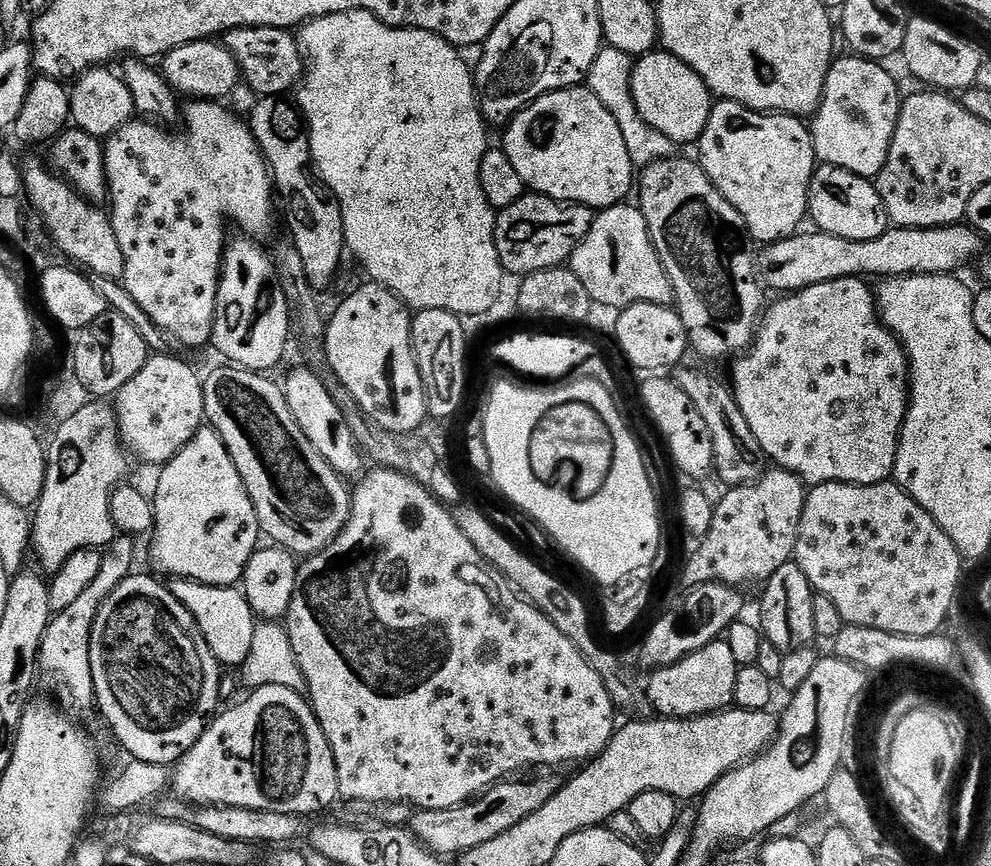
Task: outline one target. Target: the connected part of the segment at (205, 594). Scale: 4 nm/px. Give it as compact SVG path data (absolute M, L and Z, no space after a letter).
M173 579L170 584L174 598L194 614L194 622L198 622L198 630L202 630L202 638L206 638L206 646L210 646L210 654L225 669L243 669L246 658L250 658L250 645L254 643L254 630L258 617L253 612L250 602L244 597L239 587L210 586L197 580Z

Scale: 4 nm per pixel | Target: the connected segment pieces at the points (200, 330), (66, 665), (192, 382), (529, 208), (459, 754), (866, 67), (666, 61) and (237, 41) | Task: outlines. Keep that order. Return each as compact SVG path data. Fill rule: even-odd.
M193 99L191 102L185 103L182 108L182 125L184 124L184 132L180 132L177 136L171 136L167 127L161 126L159 123L153 122L147 118L133 118L127 124L121 126L112 136L107 137L104 144L104 161L106 162L106 174L108 175L108 194L107 199L112 200L112 208L110 207L110 215L112 225L114 226L114 238L118 238L118 246L122 250L122 258L124 259L124 279L122 281L124 288L130 294L130 298L134 298L134 302L138 302L138 306L142 306L142 310L146 310L146 314L150 314L150 318L157 326L162 329L173 341L176 340L180 344L185 344L188 348L200 348L203 344L207 345L212 339L212 323L216 317L216 295L218 294L218 286L220 285L220 266L224 262L224 249L226 247L226 239L224 240L224 227L227 226L228 220L233 220L238 227L241 228L241 233L256 234L252 232L268 232L272 228L272 196L274 200L274 185L272 182L272 173L268 171L268 163L264 160L262 150L258 146L258 142L254 138L249 121L241 118L231 107L223 108L223 103L215 100Z
M120 534L107 548L103 549L102 567L98 569L94 582L90 582L90 587L72 605L66 606L66 610L53 615L52 620L48 623L46 634L40 643L39 671L42 673L43 679L45 676L48 679L49 686L56 691L55 703L69 714L93 711L96 708L94 678L90 670L92 627L102 602L106 602L109 594L127 576L133 575L132 563L135 562L136 556L134 553L128 552L128 544L130 544L129 537Z
M152 354L114 397L120 439L133 457L163 466L188 445L205 423L204 382L184 360L173 354Z
M525 194L514 202L514 206L499 209L496 218L496 245L498 258L505 273L523 278L547 268L567 265L572 252L580 243L592 225L593 209L585 204L566 204L549 196Z
M373 467L371 470L365 471L363 475L355 481L352 493L352 509L350 510L350 518L346 522L346 526L338 534L338 538L334 538L334 542L330 542L328 548L316 552L313 556L307 557L297 567L296 585L294 586L294 594L292 601L288 607L288 615L286 617L286 627L288 637L290 638L290 646L294 650L294 654L298 658L298 666L302 666L302 674L306 678L306 686L308 687L306 699L312 706L312 713L316 715L316 721L322 726L322 730L326 734L326 738L332 747L334 754L334 762L338 770L338 786L340 787L340 796L343 799L357 800L360 804L380 804L379 806L387 806L389 804L406 804L416 810L429 812L430 810L446 810L453 808L459 804L467 804L469 800L485 793L493 784L503 781L511 772L516 772L519 768L528 768L531 764L572 764L575 760L579 762L587 762L593 760L596 756L602 754L602 750L606 750L606 746L612 740L612 737L618 727L618 711L612 704L611 694L607 692L606 686L603 685L603 679L598 676L594 668L590 666L587 658L580 653L574 642L566 634L562 634L558 630L558 626L551 621L551 618L540 612L535 605L528 602L523 595L518 594L517 589L509 583L507 577L498 569L493 568L491 564L480 556L478 550L475 549L473 542L466 538L466 534L459 528L455 515L440 500L436 499L427 487L412 477L408 472L396 472L394 469Z
M847 54L833 59L828 67L820 109L810 120L816 159L829 168L858 170L861 176L875 178L890 154L894 130L898 126L902 91L883 63Z
M653 50L639 57L632 66L632 97L638 114L654 130L666 134L678 146L695 145L706 130L714 97L706 82L686 62L663 50Z
M232 28L223 33L222 42L234 54L243 83L255 90L257 97L283 97L288 94L284 92L291 93L304 79L306 60L299 39L289 29Z

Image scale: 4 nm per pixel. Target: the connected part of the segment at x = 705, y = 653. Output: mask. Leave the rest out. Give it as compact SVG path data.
M718 639L668 668L655 669L646 681L648 700L664 718L707 716L709 712L722 712L732 704L737 667L727 639Z

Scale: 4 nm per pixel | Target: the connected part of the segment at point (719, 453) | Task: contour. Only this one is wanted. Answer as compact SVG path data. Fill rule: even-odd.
M700 368L675 369L676 385L683 390L686 398L690 398L692 405L702 414L702 422L710 430L710 438L714 442L714 472L720 475L720 480L728 488L740 488L743 484L752 484L766 471L766 457L762 446L758 446L758 438L750 431L746 418L742 418L742 410L738 406L736 397L727 383L715 380L708 372Z

